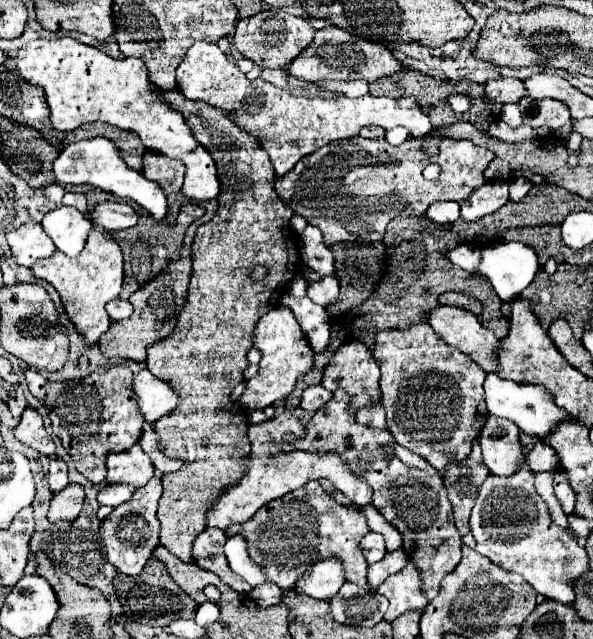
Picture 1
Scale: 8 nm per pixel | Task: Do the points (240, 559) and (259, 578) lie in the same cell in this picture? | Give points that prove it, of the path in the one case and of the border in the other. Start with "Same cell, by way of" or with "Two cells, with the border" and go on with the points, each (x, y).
Same cell, by way of (248, 570)

